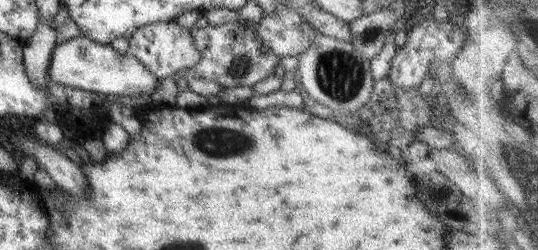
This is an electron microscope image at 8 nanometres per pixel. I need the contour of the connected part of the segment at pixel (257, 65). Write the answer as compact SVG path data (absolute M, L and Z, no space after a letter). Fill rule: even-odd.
M235 20L223 25L207 25L205 28L191 28L193 44L199 50L201 59L195 67L189 68L189 75L197 78L216 81L221 87L253 86L267 77L277 73L279 55L273 53L271 47L263 44L255 29L257 22L251 20Z

